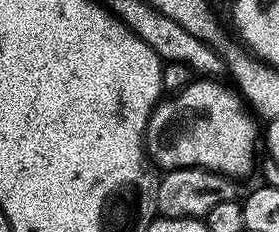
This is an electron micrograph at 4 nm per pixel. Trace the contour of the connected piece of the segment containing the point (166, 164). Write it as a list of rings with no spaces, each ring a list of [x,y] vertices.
[[[206,77],[195,79],[177,95],[156,104],[147,123],[145,140],[150,160],[152,157],[165,171],[201,167],[234,179],[241,179],[252,171],[257,141],[256,120],[239,93],[224,85],[220,80]]]

